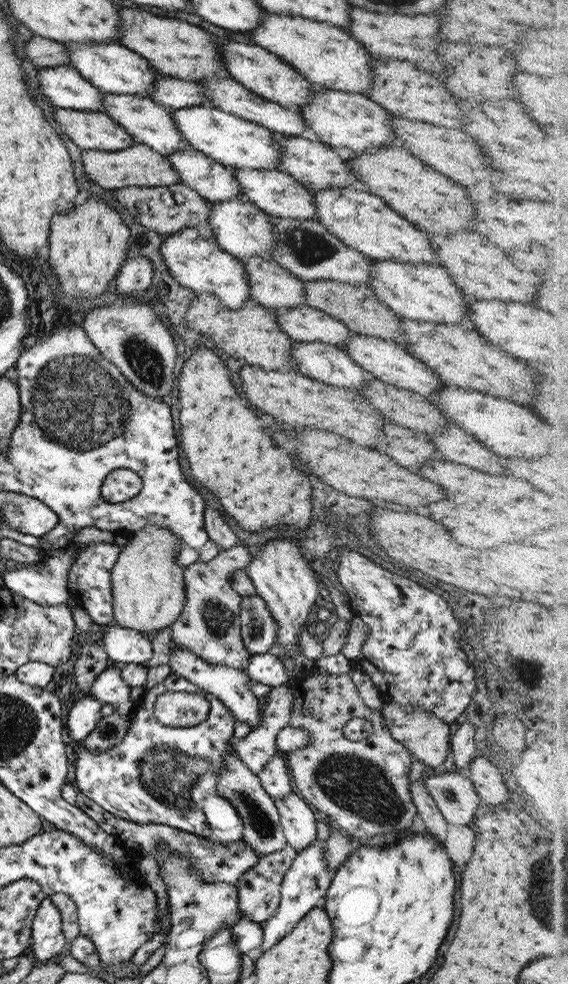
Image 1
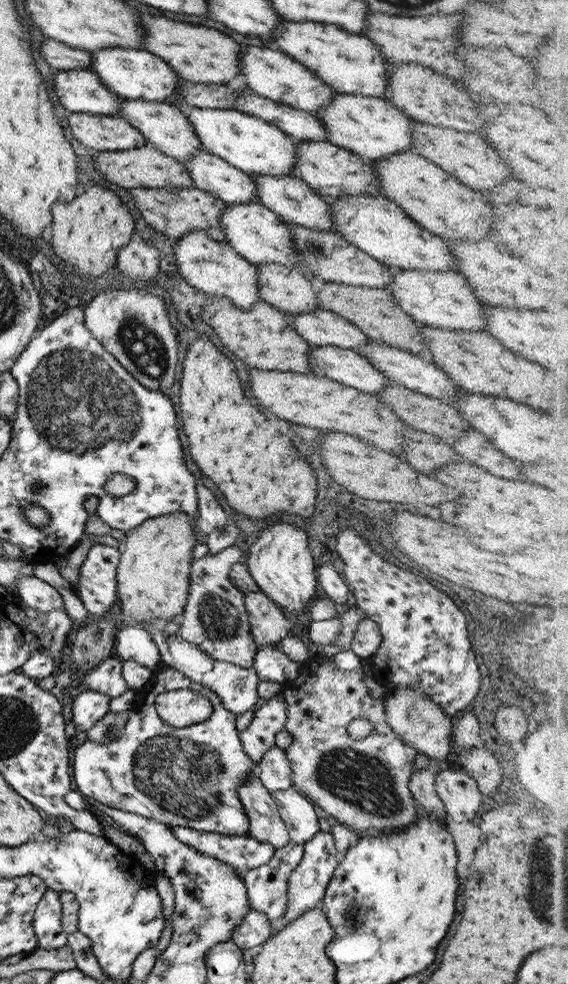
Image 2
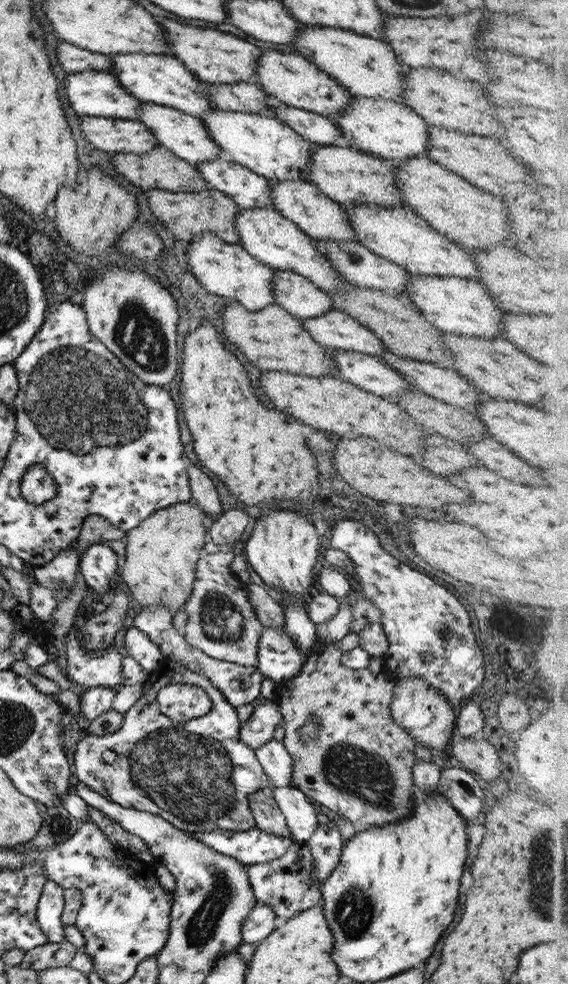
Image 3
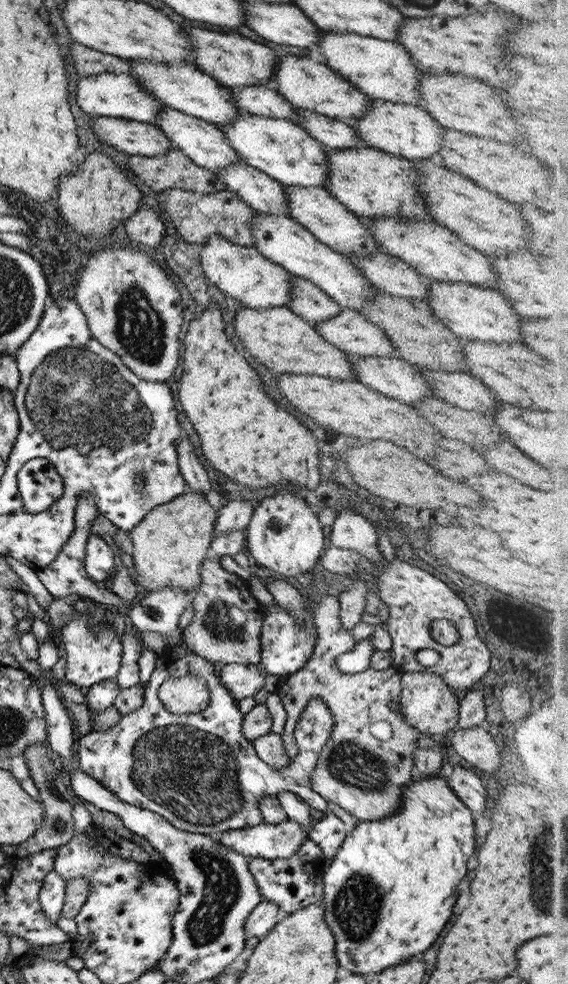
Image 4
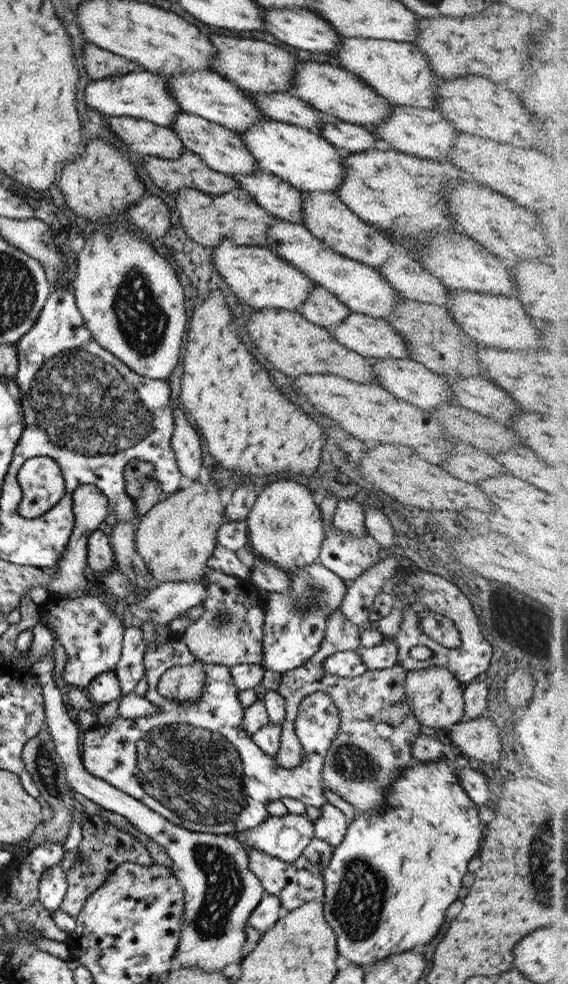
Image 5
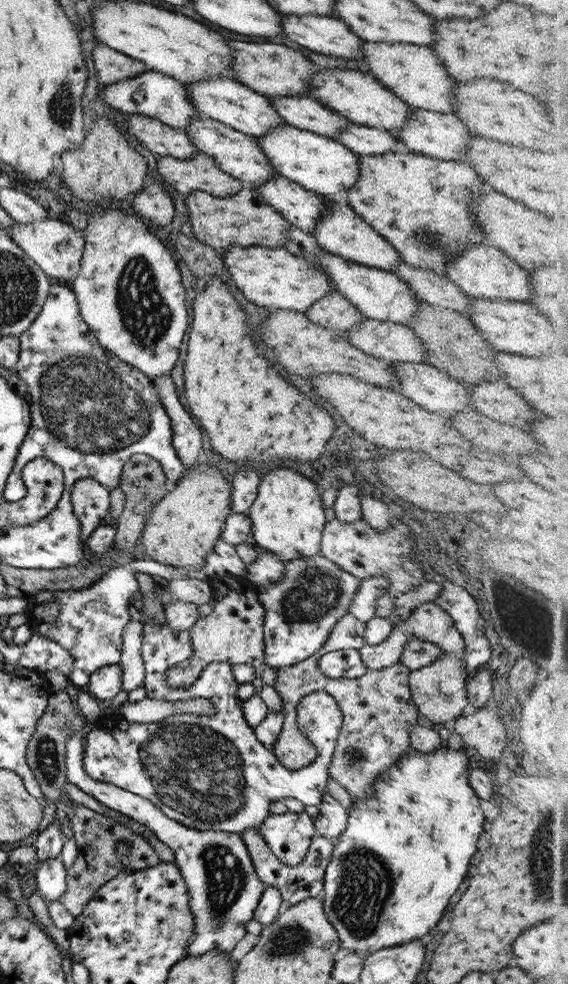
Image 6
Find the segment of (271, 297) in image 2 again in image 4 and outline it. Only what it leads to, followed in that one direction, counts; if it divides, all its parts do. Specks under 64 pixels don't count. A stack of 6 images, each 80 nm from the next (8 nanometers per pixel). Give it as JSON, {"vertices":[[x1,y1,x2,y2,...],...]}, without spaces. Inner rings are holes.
{"vertices":[[292,274,292,290,287,308,299,318,315,324,333,318,341,307,320,288]]}

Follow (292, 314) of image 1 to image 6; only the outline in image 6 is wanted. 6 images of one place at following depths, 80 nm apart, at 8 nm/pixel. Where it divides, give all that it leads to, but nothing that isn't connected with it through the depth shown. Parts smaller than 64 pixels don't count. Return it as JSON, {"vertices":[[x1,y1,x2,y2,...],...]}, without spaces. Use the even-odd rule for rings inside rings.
{"vertices":[[365,318,344,336,365,354,384,361,423,363,426,360,426,350,418,336,403,325]]}

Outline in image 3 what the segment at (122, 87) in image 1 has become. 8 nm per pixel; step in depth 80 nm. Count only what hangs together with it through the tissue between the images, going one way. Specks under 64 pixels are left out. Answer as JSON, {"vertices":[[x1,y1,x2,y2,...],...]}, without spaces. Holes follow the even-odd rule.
{"vertices":[[109,54,112,66,105,72,113,75,120,85,141,103,159,104,175,108,187,115,201,119,205,113,214,110,207,104,208,92,192,72,189,72,175,57,161,54]]}

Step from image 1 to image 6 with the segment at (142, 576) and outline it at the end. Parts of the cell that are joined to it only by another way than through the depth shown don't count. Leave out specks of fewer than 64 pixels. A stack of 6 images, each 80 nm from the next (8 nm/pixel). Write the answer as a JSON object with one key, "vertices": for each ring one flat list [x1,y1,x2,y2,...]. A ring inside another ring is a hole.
{"vertices":[[205,462,199,470,199,464,195,463,184,470,144,520,140,540,145,554,158,563,183,569,188,578,188,572,203,564,206,552,220,538,224,518,231,514,230,491,229,482,214,465]]}

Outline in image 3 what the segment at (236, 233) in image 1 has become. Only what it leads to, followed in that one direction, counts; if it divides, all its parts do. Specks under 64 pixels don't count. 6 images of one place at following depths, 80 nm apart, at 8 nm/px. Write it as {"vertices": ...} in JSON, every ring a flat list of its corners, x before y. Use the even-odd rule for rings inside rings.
{"vertices":[[241,208,240,214,235,217,234,227,239,238,237,246,263,264,304,276,324,293,348,286,348,282,330,265,326,254,311,244,310,236,273,208]]}

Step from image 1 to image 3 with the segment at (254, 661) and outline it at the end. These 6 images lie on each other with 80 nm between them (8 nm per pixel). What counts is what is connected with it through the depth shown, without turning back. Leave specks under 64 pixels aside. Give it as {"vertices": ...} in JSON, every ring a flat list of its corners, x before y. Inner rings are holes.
{"vertices":[[285,627,262,628,255,666,264,676,266,684,276,685,294,677,307,656,297,650]]}

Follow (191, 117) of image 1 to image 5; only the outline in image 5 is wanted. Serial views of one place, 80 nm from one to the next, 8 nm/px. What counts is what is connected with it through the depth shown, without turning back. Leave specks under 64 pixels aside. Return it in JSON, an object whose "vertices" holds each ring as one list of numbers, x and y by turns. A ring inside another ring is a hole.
{"vertices":[[263,120,237,133,257,161,259,171,273,174,304,192,332,192,343,180,345,152,336,149,316,132,280,121]]}

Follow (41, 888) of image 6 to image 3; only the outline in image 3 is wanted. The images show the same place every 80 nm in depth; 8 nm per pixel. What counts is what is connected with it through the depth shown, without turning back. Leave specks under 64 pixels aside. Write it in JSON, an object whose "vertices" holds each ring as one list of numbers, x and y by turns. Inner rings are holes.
{"vertices":[[51,879,42,886,36,906,36,919,39,928,46,934,46,943,58,943,64,940,63,924,60,914,64,907,62,888]]}

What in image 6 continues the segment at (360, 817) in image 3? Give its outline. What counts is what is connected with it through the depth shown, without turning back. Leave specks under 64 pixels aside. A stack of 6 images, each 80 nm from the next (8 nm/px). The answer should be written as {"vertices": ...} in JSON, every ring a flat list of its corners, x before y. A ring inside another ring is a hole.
{"vertices":[[345,614,333,625,327,640,317,652,297,664,276,668,272,684,282,704,283,722,271,749,274,757,289,770,303,768,313,762,315,756,313,745,296,730,295,706,302,696,315,691,327,692,334,698,342,714,342,726,330,757,328,776,343,786,352,800,370,797,370,784,376,776,401,755,409,753,409,730,417,725,418,717,408,687,410,670,406,666,396,664,378,671,367,670,357,678,341,680,325,677,317,669,319,658,325,653,344,649,360,650,366,644,364,630,365,622,359,622,351,614]]}

